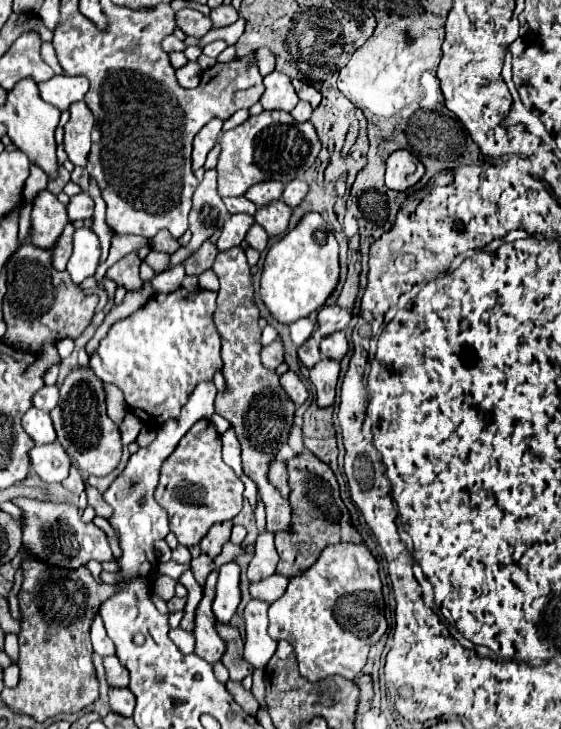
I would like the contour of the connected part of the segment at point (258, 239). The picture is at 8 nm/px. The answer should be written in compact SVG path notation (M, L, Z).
M254 222L254 224L250 226L244 242L246 242L250 248L262 252L262 250L266 248L266 244L268 244L268 234L266 234L266 230L264 230L258 222Z

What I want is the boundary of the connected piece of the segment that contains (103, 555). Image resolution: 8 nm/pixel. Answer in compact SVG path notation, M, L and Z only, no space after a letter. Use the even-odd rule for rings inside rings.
M16 498L14 504L20 506L24 512L24 548L42 558L44 562L64 568L78 568L84 566L88 560L112 560L106 532L96 524L84 524L74 504L40 502L28 498Z

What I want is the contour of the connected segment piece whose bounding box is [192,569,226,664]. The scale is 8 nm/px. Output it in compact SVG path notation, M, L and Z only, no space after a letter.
M219 569L212 571L208 576L206 584L204 584L204 596L196 608L196 622L194 622L194 640L196 640L196 650L194 654L204 658L208 664L216 664L220 662L226 646L220 640L220 636L214 630L216 618L212 614L212 598L215 597L215 588L217 584Z

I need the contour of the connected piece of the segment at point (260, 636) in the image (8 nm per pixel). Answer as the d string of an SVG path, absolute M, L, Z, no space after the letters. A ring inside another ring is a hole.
M250 600L244 608L246 638L244 638L244 660L254 668L266 668L268 660L276 652L276 640L266 632L268 604L262 600Z

